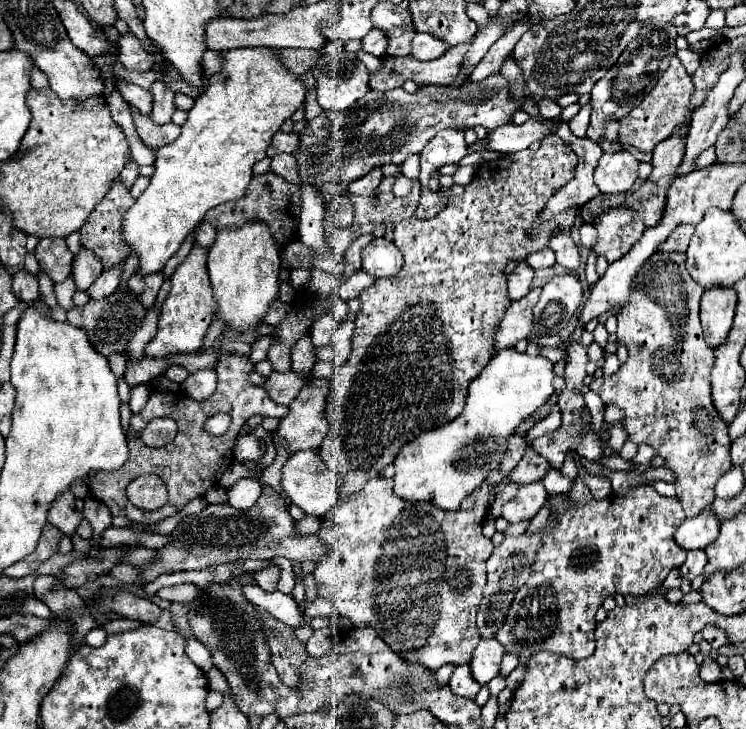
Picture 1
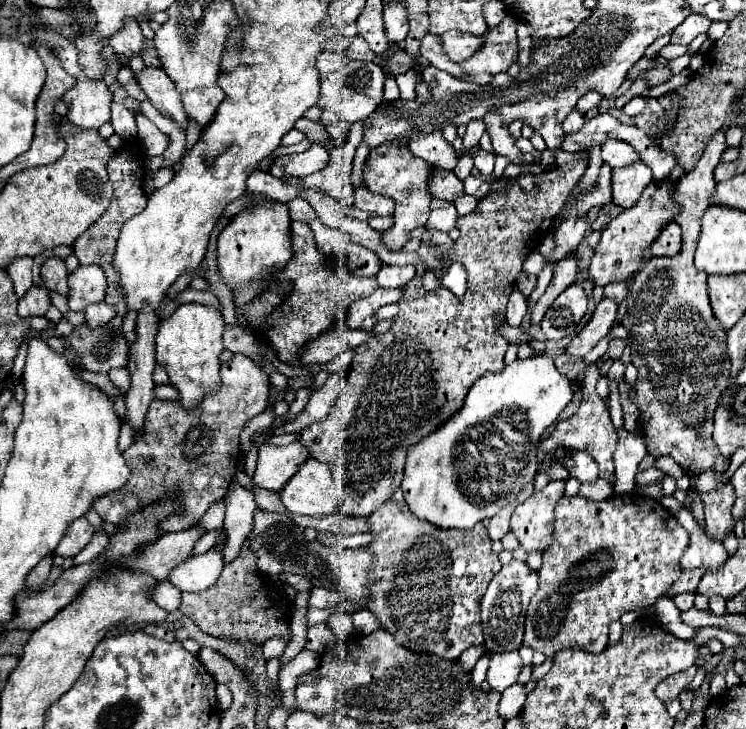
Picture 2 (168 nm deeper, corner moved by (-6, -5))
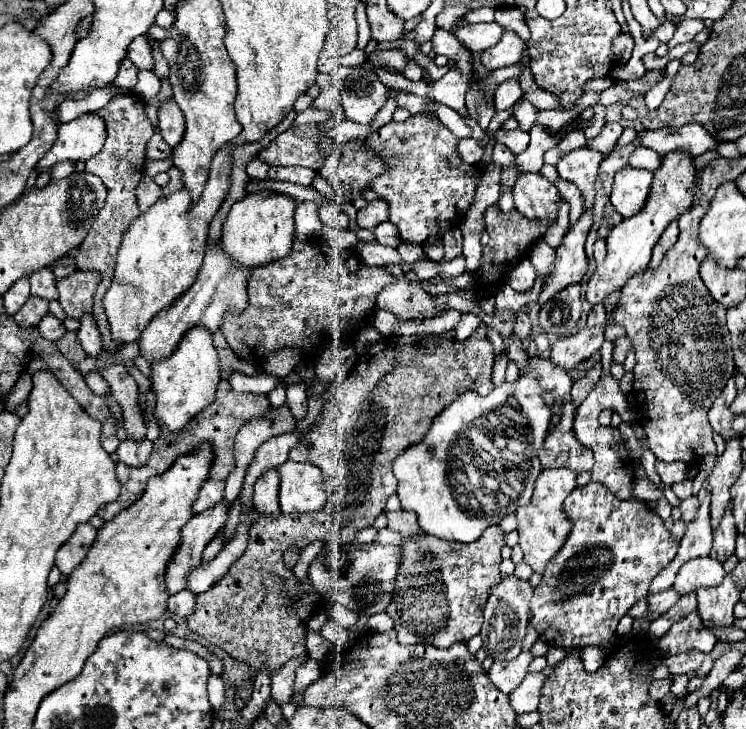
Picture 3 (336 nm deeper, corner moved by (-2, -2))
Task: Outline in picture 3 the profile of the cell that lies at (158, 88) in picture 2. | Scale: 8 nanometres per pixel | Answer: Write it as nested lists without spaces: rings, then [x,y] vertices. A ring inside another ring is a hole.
[[[168,100],[166,104],[162,104],[158,120],[160,120],[158,128],[160,128],[164,142],[170,148],[180,144],[184,138],[184,114],[180,114],[180,108],[176,106],[174,100]]]

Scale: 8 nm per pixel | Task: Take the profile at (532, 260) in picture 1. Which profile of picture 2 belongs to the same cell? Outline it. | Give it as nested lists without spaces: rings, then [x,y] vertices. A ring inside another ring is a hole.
[[[546,263],[546,265],[542,267],[542,271],[538,273],[538,285],[536,285],[536,289],[532,291],[532,295],[530,295],[532,301],[536,301],[536,299],[546,291],[546,287],[548,287],[548,283],[550,283],[550,279],[552,279],[552,273],[554,273],[554,263]]]

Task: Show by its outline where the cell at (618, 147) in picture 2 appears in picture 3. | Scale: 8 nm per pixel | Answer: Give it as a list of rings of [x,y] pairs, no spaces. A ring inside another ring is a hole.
[[[636,150],[630,156],[630,166],[632,168],[644,168],[654,172],[662,164],[662,156],[658,156],[654,150]]]

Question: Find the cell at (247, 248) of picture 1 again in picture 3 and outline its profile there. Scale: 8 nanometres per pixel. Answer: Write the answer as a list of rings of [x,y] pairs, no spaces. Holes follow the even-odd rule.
[[[270,190],[254,192],[236,202],[222,228],[222,246],[226,254],[238,264],[254,268],[258,264],[268,264],[290,254],[294,242],[294,198]]]

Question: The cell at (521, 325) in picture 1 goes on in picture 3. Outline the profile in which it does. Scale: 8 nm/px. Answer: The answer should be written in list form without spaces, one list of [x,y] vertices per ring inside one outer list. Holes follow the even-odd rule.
[[[588,210],[588,214],[582,214],[578,218],[576,224],[572,224],[564,236],[562,246],[556,250],[556,266],[552,270],[552,274],[546,278],[548,282],[544,284],[538,302],[544,304],[548,302],[554,294],[558,294],[560,290],[564,290],[566,286],[578,284],[582,280],[582,276],[588,270],[588,258],[584,252],[584,244],[586,244],[586,236],[592,228],[592,210]]]

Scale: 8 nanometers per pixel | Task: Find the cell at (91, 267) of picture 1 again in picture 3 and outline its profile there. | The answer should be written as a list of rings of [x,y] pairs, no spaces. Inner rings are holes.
[[[76,270],[72,276],[66,276],[56,282],[58,288],[58,302],[62,304],[64,312],[70,318],[82,318],[84,314],[90,314],[92,310],[92,298],[96,292],[96,286],[100,282],[100,274],[88,270]]]

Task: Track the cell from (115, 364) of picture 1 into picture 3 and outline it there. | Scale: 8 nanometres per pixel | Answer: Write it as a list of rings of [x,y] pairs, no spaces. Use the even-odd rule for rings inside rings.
[[[98,372],[86,374],[84,380],[86,380],[88,388],[90,388],[94,394],[98,394],[98,396],[104,396],[104,394],[108,392],[108,382],[104,382],[104,378],[102,378]]]

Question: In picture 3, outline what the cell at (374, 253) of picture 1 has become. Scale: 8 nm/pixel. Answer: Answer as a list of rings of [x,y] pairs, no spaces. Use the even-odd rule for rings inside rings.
[[[408,276],[398,278],[380,292],[378,308],[396,314],[398,320],[426,320],[448,310],[446,304],[438,306],[436,298],[426,294],[416,282],[408,280]]]

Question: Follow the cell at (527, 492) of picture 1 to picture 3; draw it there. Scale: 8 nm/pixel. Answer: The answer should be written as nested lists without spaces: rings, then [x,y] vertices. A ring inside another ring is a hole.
[[[556,468],[556,470],[542,470],[536,486],[532,502],[516,512],[518,516],[518,534],[520,534],[520,548],[524,552],[524,560],[532,566],[534,572],[542,572],[546,564],[558,554],[558,550],[564,546],[570,530],[570,520],[562,510],[562,502],[570,494],[570,490],[576,488],[576,472],[568,468]]]

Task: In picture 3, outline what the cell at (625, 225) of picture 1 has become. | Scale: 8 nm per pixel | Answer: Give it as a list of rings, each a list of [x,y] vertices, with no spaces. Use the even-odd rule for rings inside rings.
[[[674,150],[672,154],[664,156],[664,162],[662,162],[660,170],[654,172],[652,190],[650,190],[650,196],[648,196],[648,202],[644,206],[644,210],[640,210],[632,218],[624,218],[618,226],[614,226],[610,230],[610,236],[606,238],[608,256],[596,268],[590,282],[586,284],[586,300],[592,306],[604,304],[606,296],[622,290],[626,286],[628,278],[632,278],[632,274],[638,274],[640,270],[648,268],[652,248],[658,242],[660,234],[666,230],[666,226],[672,220],[676,220],[684,210],[688,210],[692,206],[692,192],[690,190],[694,186],[694,180],[696,180],[696,168],[694,168],[692,154]]]

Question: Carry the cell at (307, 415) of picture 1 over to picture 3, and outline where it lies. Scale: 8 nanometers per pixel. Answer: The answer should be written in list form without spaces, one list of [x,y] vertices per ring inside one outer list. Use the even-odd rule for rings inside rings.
[[[276,468],[266,470],[254,484],[254,510],[260,516],[276,518],[280,516],[280,506],[278,506],[278,486],[280,486],[280,476]]]

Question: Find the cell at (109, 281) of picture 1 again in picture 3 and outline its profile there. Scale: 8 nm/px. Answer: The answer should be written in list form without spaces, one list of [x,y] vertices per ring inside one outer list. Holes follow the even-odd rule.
[[[86,314],[80,318],[80,330],[78,330],[78,342],[82,346],[82,350],[88,354],[88,356],[98,356],[100,350],[102,350],[102,340],[100,340],[100,334],[98,334],[98,326],[96,326],[96,320],[92,318],[92,314]]]

